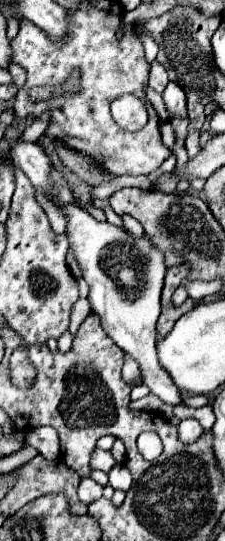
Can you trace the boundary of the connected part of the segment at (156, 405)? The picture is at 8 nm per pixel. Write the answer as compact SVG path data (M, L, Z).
M151 393L139 400L132 401L129 407L132 410L147 410L159 413L163 417L166 417L166 419L173 417L173 406L165 404Z

